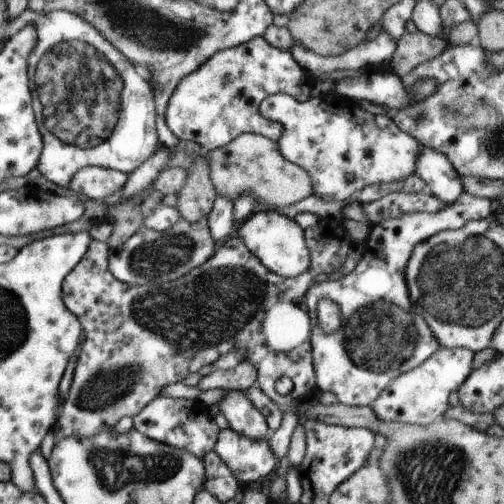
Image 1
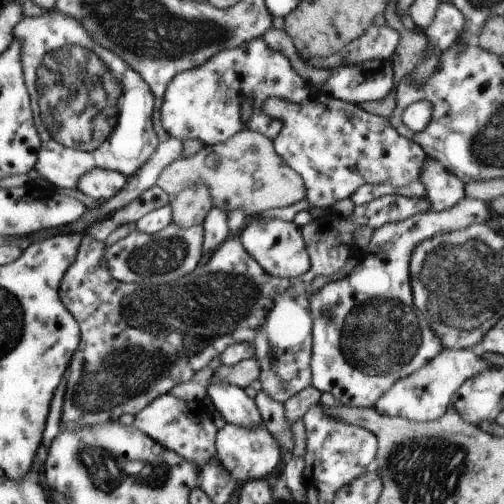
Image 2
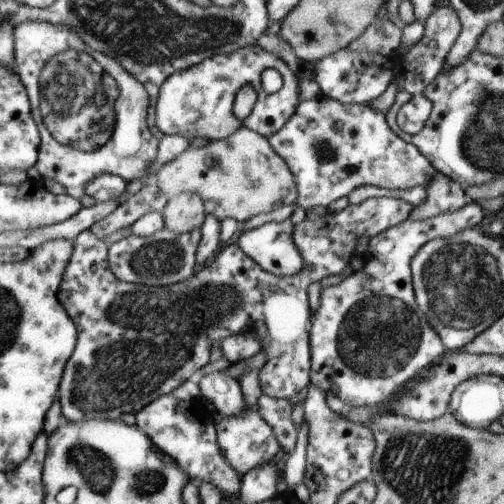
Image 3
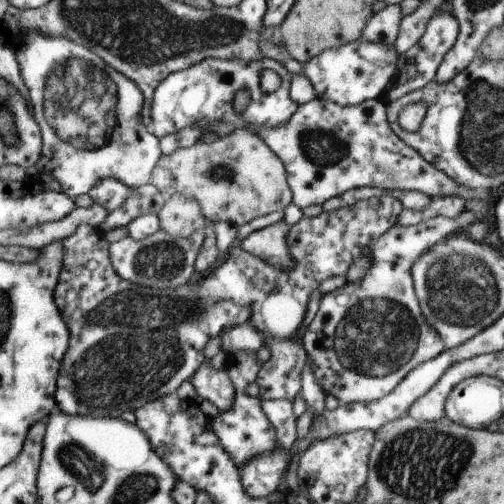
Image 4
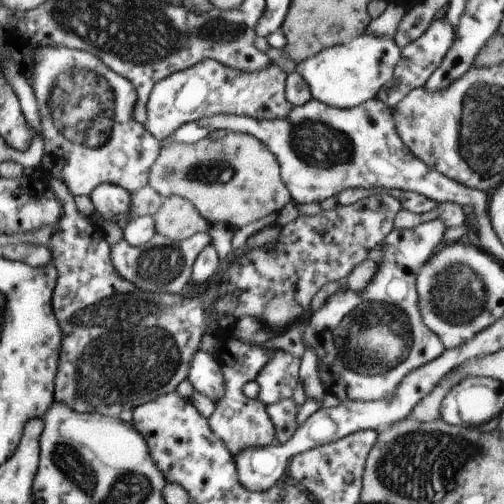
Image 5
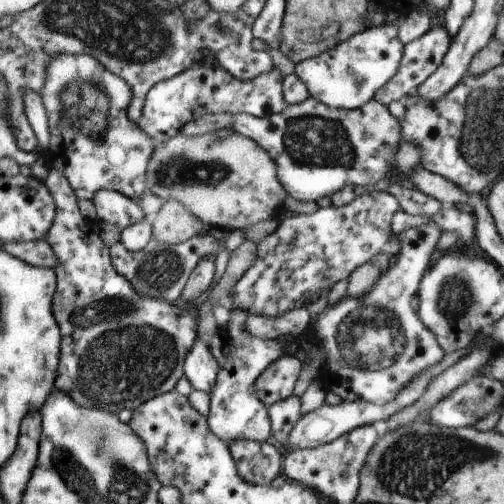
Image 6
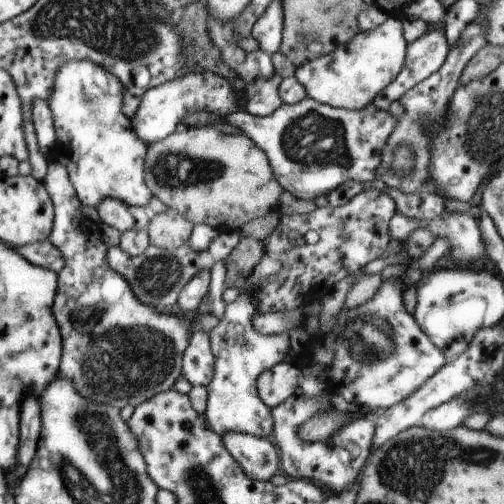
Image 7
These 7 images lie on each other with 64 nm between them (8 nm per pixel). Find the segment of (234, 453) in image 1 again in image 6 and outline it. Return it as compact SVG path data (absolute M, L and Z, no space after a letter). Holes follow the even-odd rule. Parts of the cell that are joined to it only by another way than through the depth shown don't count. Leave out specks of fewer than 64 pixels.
M229 308L229 322L225 328L217 328L209 342L209 350L219 364L219 372L215 378L215 388L209 394L209 414L207 414L207 426L209 430L223 440L227 446L231 446L237 440L251 440L251 442L265 442L273 432L271 432L271 420L267 414L267 406L253 394L249 388L253 382L259 378L259 374L271 364L277 362L285 352L275 340L261 340L253 338L251 334L245 332L245 318L247 312L243 310L233 310ZM225 332L225 338L219 334Z

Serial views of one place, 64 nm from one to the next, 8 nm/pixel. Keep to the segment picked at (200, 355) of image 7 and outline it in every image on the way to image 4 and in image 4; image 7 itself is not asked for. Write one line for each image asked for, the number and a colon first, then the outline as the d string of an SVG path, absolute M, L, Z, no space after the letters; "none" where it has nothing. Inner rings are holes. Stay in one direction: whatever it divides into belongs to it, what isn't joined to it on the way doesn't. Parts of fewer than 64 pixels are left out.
4: M205 360L189 380L197 392L197 398L211 402L219 408L219 412L227 412L233 406L235 386L231 378L225 374L225 370L213 370Z
5: M197 350L189 364L187 380L191 382L193 390L211 398L213 402L219 402L225 394L225 380L221 374L221 366L211 358L211 354L205 354Z
6: M199 338L195 340L193 348L187 350L185 362L183 362L183 374L197 392L211 394L215 388L215 378L219 372L219 364L215 362L211 350L207 344L203 344Z

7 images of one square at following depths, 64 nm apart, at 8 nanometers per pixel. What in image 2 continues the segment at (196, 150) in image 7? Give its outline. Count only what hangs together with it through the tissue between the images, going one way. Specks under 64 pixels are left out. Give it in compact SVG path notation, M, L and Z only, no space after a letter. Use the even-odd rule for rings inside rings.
M243 130L237 132L235 136L231 136L227 142L217 144L217 146L203 146L195 156L189 158L179 158L175 162L171 162L159 176L155 182L165 194L169 194L169 198L173 200L181 190L189 188L189 186L207 186L209 194L213 198L213 208L221 208L227 212L233 212L235 208L243 208L247 218L259 216L267 210L275 210L275 208L285 208L285 206L293 206L297 202L301 202L305 198L305 182L301 180L301 176L275 152L273 142L269 138L265 138L263 134L257 134L253 130Z

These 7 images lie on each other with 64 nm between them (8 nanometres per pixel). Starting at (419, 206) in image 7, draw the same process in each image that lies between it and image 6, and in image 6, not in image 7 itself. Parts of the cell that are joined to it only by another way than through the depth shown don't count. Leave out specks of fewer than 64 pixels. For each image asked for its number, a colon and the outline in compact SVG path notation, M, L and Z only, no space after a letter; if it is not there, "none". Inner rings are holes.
6: M377 182L375 186L365 186L365 188L357 188L357 186L345 186L341 188L339 192L335 192L331 196L331 206L347 206L349 202L353 202L355 198L363 196L363 194L369 194L369 192L389 192L397 198L399 202L399 210L401 212L407 212L411 216L417 216L417 218L423 218L423 216L433 216L439 212L439 208L443 206L439 200L431 198L431 196L425 196L417 190L411 190L409 186L399 186L399 184L387 184L387 182Z

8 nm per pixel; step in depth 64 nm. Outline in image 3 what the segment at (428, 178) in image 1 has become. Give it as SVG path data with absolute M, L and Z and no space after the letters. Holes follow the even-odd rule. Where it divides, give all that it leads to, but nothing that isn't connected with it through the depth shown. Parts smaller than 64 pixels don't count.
M435 172L435 178L431 178L425 190L427 190L427 200L419 208L415 208L407 220L421 222L425 218L455 212L467 204L467 196L461 184L449 180L449 176L441 172Z

